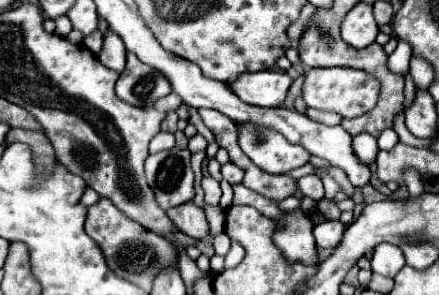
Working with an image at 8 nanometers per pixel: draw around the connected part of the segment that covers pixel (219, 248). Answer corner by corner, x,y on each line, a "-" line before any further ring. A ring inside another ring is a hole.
226,232
216,234
216,236
214,236
214,240
212,240
212,244
214,244
216,254
220,254
220,256
224,256
224,254
230,250
230,238
226,236

